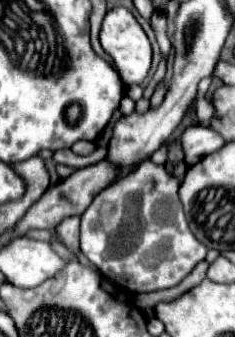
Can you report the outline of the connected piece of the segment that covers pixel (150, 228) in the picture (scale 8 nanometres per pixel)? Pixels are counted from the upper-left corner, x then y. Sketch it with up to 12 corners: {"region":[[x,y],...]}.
{"region":[[164,165],[84,211],[80,249],[130,293],[176,287],[208,249]]}

